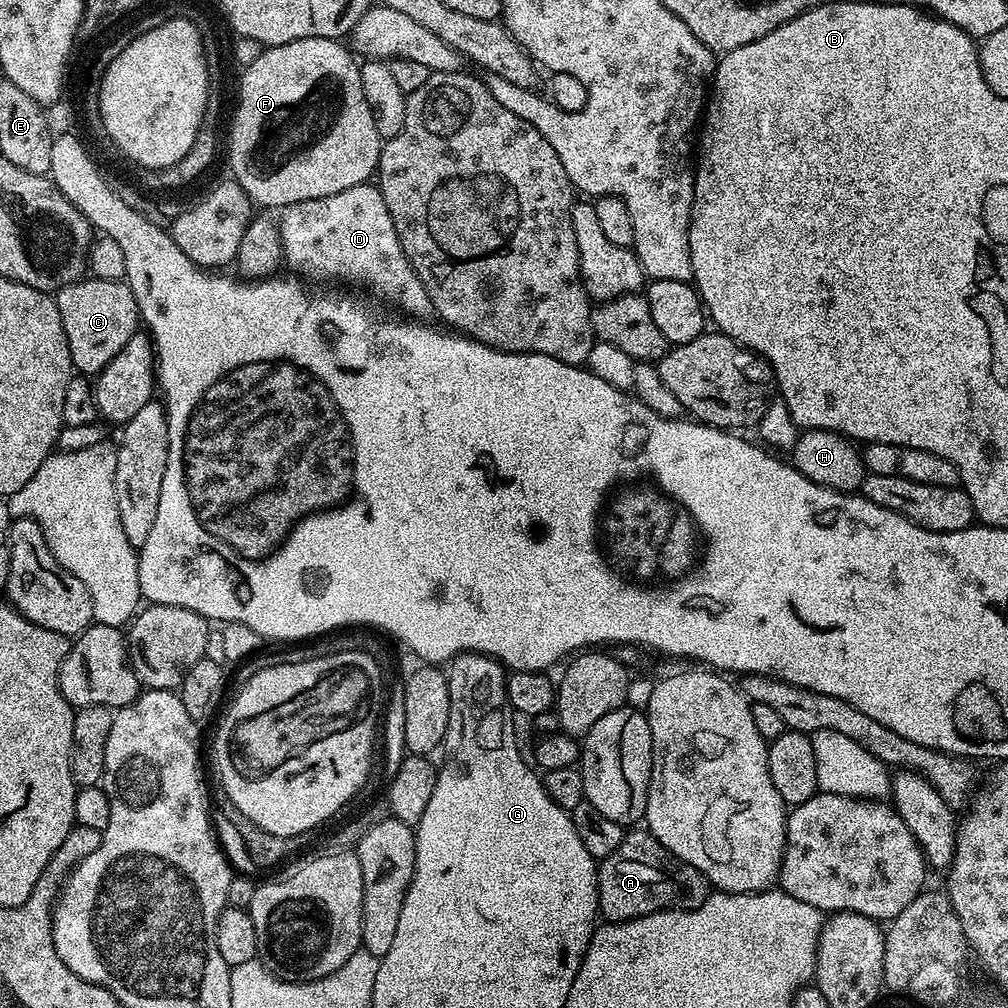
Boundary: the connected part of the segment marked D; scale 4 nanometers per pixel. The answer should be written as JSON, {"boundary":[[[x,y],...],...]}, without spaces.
{"boundary":[[[375,183],[350,186],[350,190],[326,198],[289,204],[279,213],[278,223],[284,260],[287,267],[289,264],[294,271],[301,272],[296,273],[301,277],[376,284],[386,299],[400,304],[404,311],[401,313],[412,318],[424,318],[432,312],[428,291],[402,250],[386,198],[382,198]]]}

